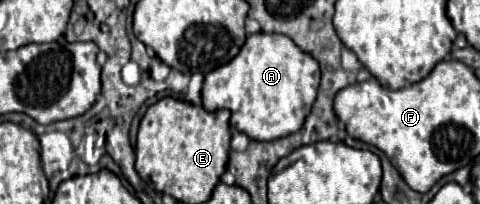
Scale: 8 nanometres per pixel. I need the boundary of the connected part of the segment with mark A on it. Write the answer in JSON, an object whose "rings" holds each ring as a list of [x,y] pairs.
{"rings":[[[256,33],[256,35],[248,35],[244,47],[230,63],[218,67],[216,71],[210,71],[204,77],[202,105],[210,113],[218,109],[228,109],[232,113],[230,125],[246,133],[250,139],[274,141],[300,131],[316,101],[318,83],[320,83],[320,65],[316,63],[316,59],[312,59],[312,55],[300,51],[300,47],[296,47],[296,43],[292,43],[292,39],[288,39],[286,35]]]}

